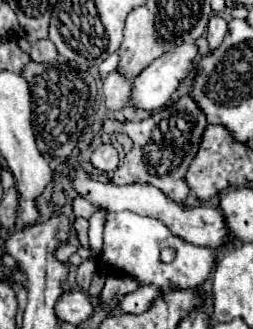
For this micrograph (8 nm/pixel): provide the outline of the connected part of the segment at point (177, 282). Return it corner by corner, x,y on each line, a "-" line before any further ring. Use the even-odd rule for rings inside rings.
131,211
121,213
107,213
107,223
103,231
103,249
99,255
99,269
113,271
119,275
133,277
139,285
155,285
161,293
173,289
197,289
201,287
207,277
211,275
217,263
219,251
211,247
199,247
185,243
183,239
175,237
169,227
161,221
151,217
141,217
-
171,247
175,249
175,259
171,263
163,263
159,259
161,249

